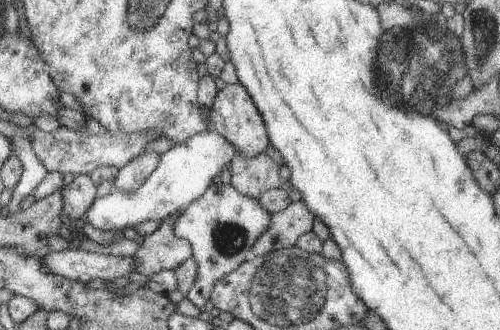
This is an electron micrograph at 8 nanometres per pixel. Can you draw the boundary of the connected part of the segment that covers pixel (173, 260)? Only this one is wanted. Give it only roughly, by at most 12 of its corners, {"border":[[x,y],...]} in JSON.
{"border":[[178,211],[145,236],[132,257],[150,276],[174,270],[193,256],[190,241],[174,232]]}

